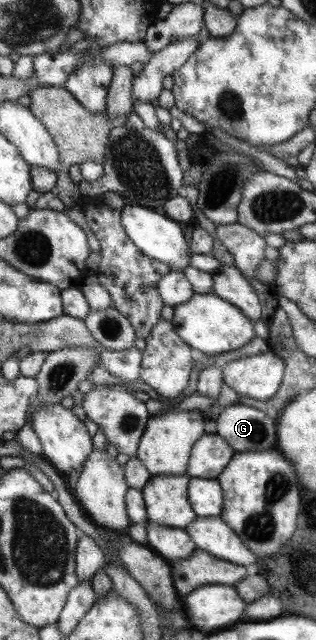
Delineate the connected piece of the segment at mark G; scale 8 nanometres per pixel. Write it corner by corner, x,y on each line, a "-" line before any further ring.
241,402
219,411
216,433
235,453
267,451
275,443
275,421
254,407
243,407

